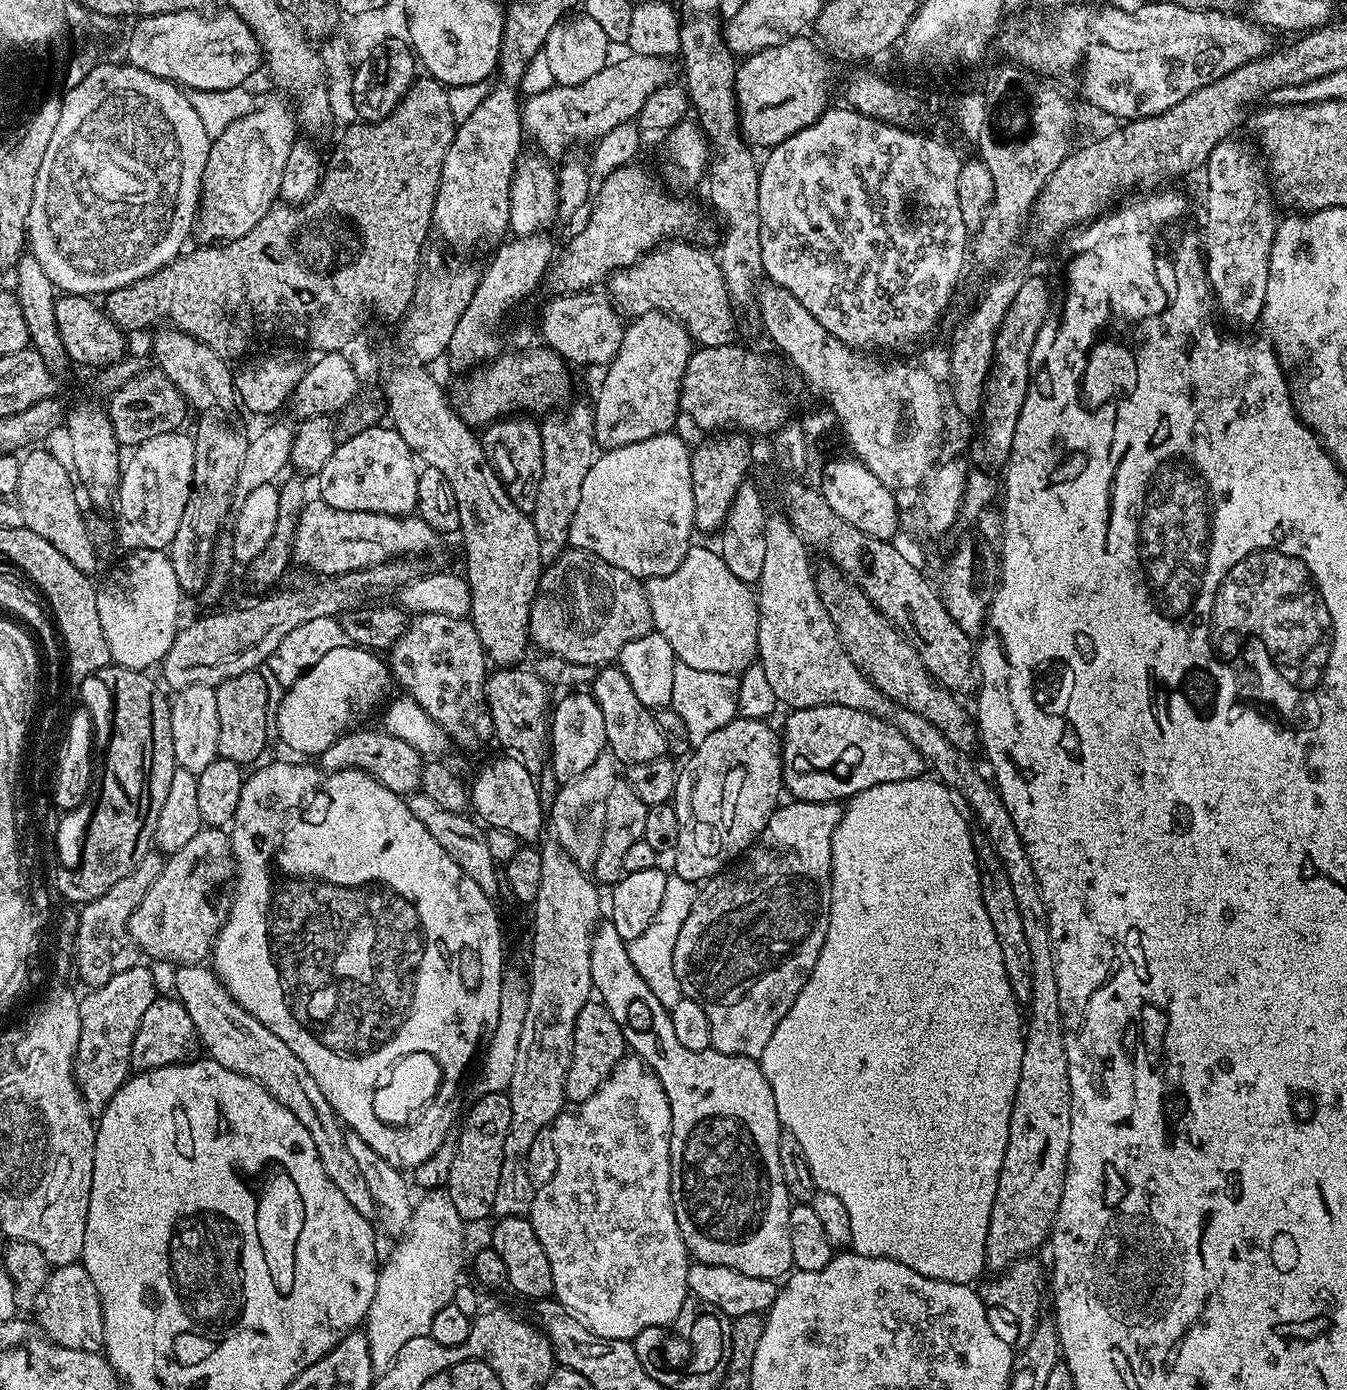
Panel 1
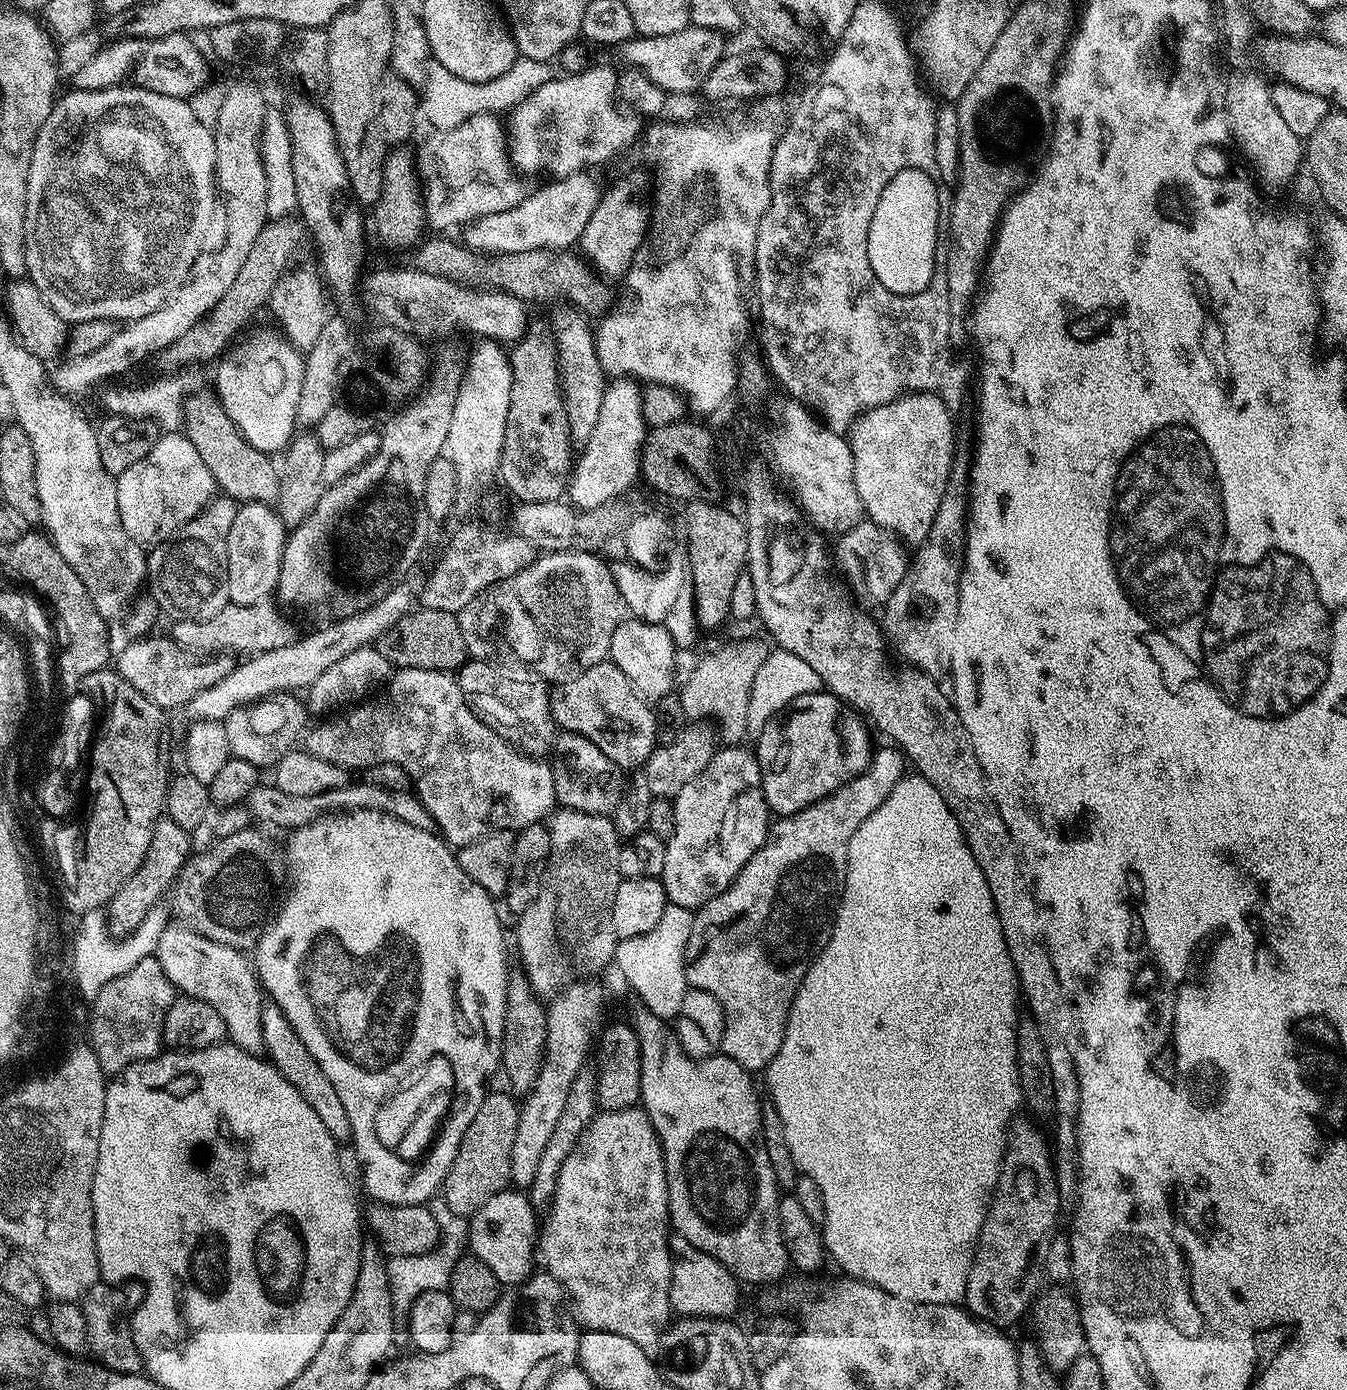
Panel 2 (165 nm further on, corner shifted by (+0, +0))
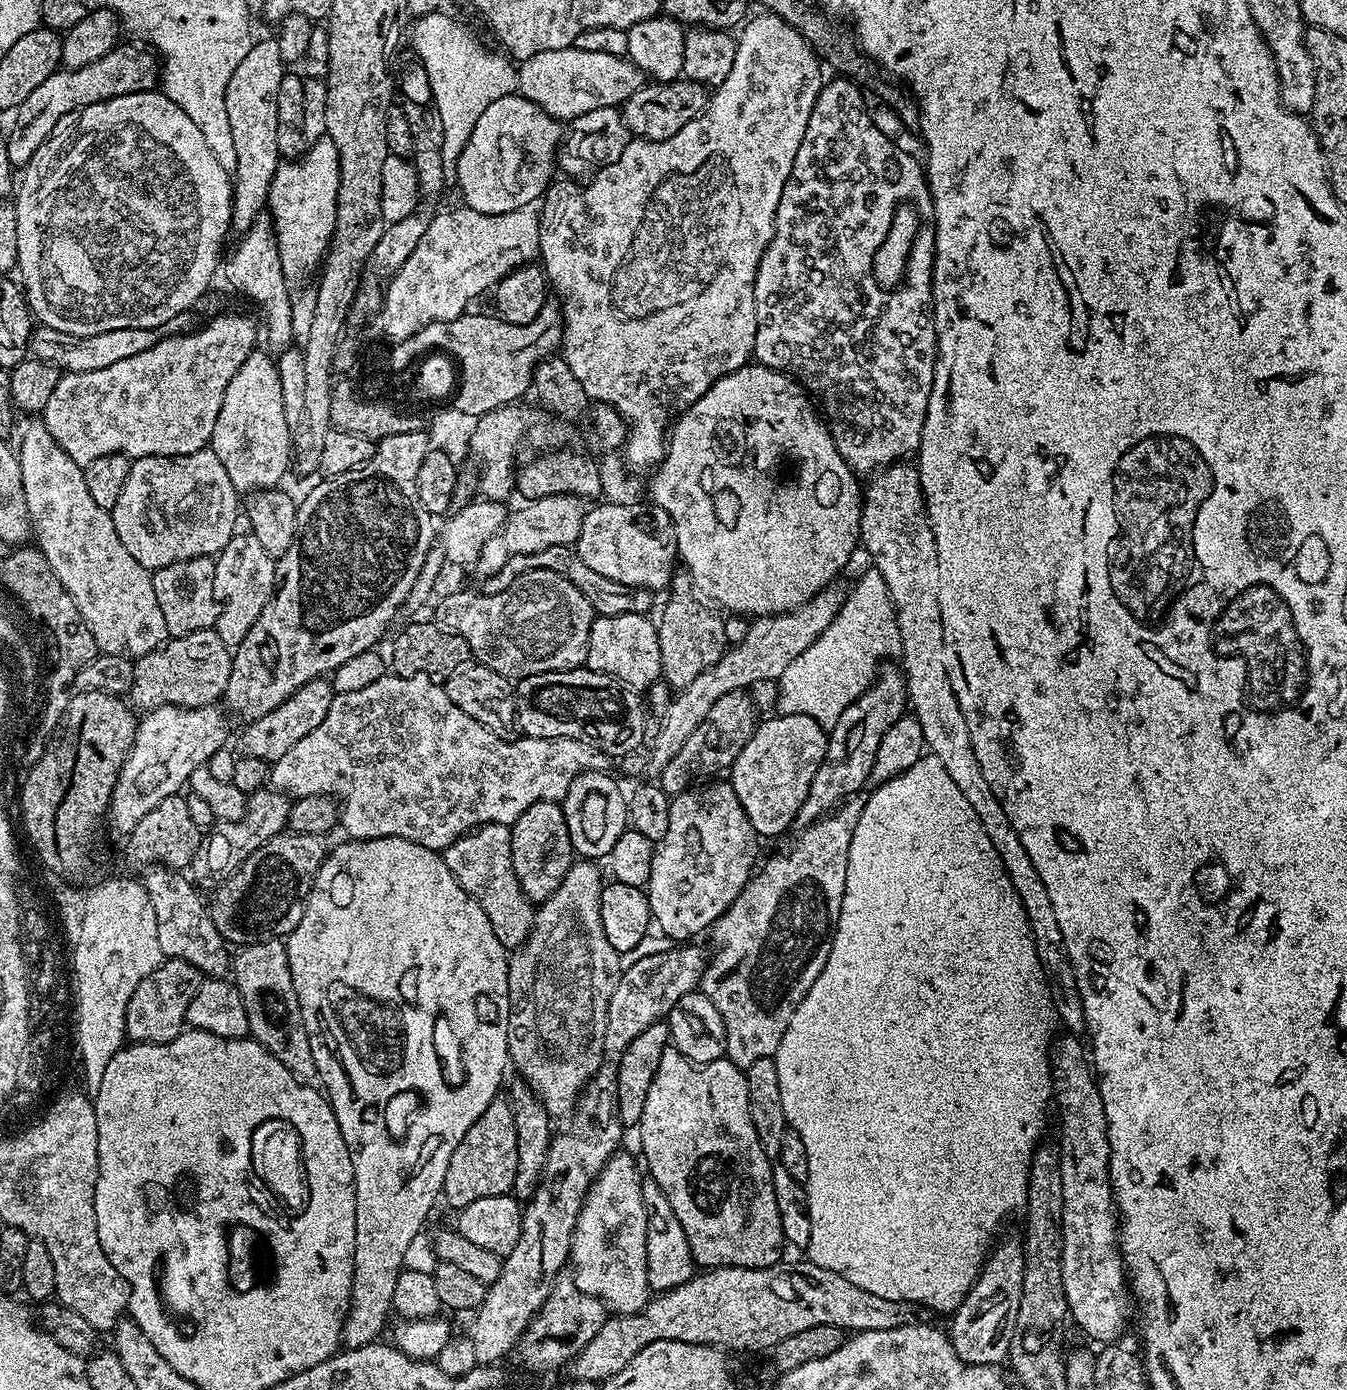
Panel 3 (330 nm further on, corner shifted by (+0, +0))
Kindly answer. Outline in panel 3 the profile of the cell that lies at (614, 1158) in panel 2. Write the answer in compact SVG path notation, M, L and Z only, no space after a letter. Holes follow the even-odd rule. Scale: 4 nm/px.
M627 1150L611 1156L606 1166L596 1175L596 1181L588 1187L578 1222L572 1235L570 1275L572 1281L586 1294L598 1298L609 1313L634 1315L649 1302L648 1266L646 1264L646 1230L648 1229L648 1207L642 1196L642 1168Z

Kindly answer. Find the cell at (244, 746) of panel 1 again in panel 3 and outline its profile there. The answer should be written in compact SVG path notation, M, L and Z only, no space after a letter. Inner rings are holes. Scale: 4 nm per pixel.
M321 678L306 682L286 702L274 706L270 714L262 714L262 718L249 721L240 732L239 755L250 758L262 758L269 762L275 762L282 758L282 754L287 754L300 739L306 738L310 730L315 730L322 718L330 711L330 702L334 695L331 679Z

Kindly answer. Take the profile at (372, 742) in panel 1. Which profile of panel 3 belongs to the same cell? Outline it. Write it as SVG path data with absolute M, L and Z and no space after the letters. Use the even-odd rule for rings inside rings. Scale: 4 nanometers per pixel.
M271 786L259 788L248 796L248 809L238 822L217 820L207 829L190 865L190 879L197 889L215 890L222 881L228 880L258 846L266 846L270 838L281 835L287 829L292 800Z

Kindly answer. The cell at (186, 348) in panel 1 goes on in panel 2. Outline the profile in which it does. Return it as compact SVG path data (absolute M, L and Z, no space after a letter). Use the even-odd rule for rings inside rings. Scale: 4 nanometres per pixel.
M216 394L189 395L184 401L182 428L188 440L194 442L194 450L198 450L202 462L206 462L206 470L210 470L210 474L216 479L217 489L223 495L245 504L272 504L275 501L280 473L273 457L267 452L254 450L254 446L250 446L246 438L242 438Z

